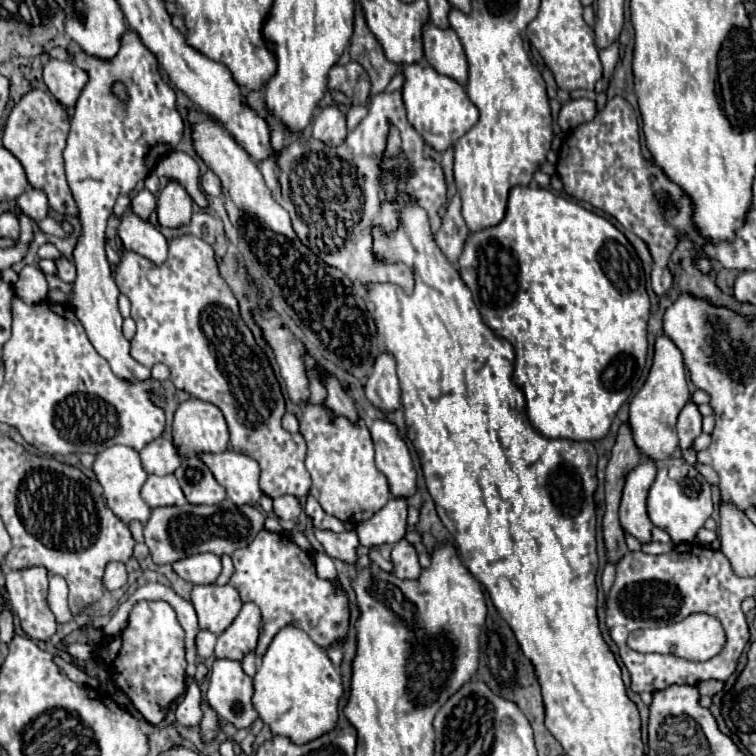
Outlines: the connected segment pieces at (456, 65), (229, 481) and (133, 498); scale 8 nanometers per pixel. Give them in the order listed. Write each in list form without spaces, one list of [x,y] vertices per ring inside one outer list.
[[[426,22],[422,26],[422,42],[428,64],[464,86],[468,78],[468,64],[458,34],[452,28],[438,28],[436,24]]]
[[[226,450],[220,454],[202,454],[200,458],[212,470],[218,484],[224,486],[234,504],[256,504],[260,500],[260,466],[254,458],[238,454],[234,450]]]
[[[120,444],[106,448],[104,452],[100,452],[96,456],[92,470],[96,474],[96,480],[104,488],[104,496],[108,500],[108,506],[112,508],[112,512],[120,520],[124,520],[126,524],[132,522],[132,520],[140,520],[144,524],[150,518],[150,506],[140,496],[140,488],[146,482],[148,474],[144,472],[144,468],[140,464],[140,456],[138,456],[138,452],[134,448],[120,446]]]

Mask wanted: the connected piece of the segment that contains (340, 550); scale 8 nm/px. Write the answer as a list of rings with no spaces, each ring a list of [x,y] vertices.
[[[314,528],[314,536],[316,540],[324,546],[326,554],[330,558],[338,558],[350,566],[354,566],[360,558],[358,554],[358,534],[354,530],[350,532],[342,532],[342,534],[334,534],[330,530],[316,530]]]

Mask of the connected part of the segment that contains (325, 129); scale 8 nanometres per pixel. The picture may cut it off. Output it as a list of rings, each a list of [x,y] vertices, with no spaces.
[[[336,104],[326,106],[316,114],[312,124],[312,136],[316,140],[322,140],[330,146],[338,146],[344,142],[346,134],[348,134],[346,114]]]

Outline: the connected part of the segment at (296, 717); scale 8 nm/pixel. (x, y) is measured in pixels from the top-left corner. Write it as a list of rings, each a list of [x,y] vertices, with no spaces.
[[[286,626],[282,628],[272,644],[268,646],[266,654],[262,656],[262,662],[258,666],[258,672],[254,676],[254,708],[264,720],[264,724],[278,736],[290,736],[294,744],[306,744],[306,740],[316,740],[318,736],[324,736],[330,732],[330,728],[336,726],[338,722],[338,702],[344,694],[342,686],[342,676],[330,662],[328,654],[316,646],[306,632]]]

